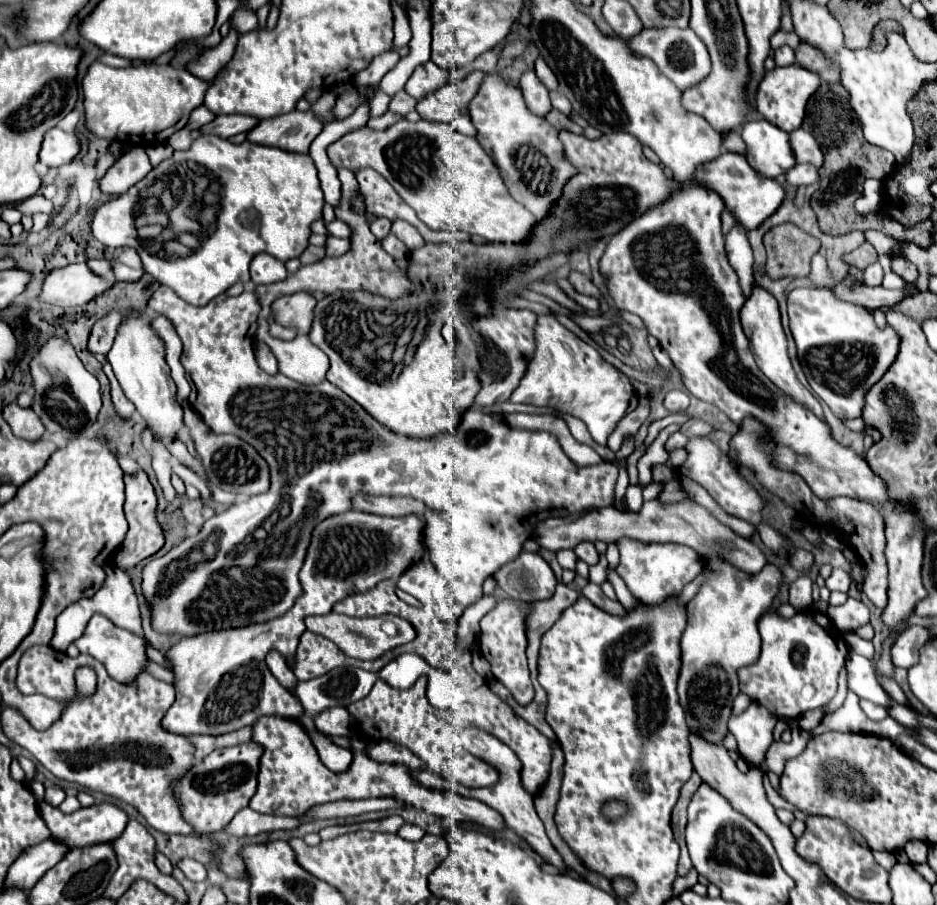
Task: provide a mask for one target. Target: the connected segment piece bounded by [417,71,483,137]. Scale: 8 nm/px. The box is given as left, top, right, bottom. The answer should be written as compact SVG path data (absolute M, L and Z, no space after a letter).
M475 71L457 83L447 83L425 95L417 103L417 113L427 121L447 123L461 135L473 137L477 131L469 119L469 101L477 93L481 81L483 73Z

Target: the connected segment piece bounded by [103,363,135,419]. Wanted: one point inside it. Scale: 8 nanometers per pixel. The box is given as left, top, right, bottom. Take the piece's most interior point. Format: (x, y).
(125, 408)

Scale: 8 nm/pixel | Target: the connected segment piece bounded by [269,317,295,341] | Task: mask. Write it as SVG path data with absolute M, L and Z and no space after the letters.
M269 317L269 323L271 323L271 337L277 337L277 339L283 339L283 341L289 341L289 339L293 339L295 337L295 331L293 329L287 329L287 327L281 327L281 325L277 325L271 317Z

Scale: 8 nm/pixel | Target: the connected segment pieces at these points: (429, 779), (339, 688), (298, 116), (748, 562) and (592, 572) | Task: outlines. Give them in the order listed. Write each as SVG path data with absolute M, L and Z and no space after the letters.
M467 727L467 729L463 729L463 733L467 733L467 739L469 739L469 747L467 747L467 749L469 749L475 757L483 759L485 763L493 765L493 767L499 771L499 783L495 783L493 787L483 787L483 789L469 789L469 787L463 787L461 783L447 781L445 777L439 777L439 775L433 775L433 773L427 773L427 771L415 771L415 773L413 773L415 779L417 779L421 785L429 787L429 789L439 789L439 791L443 791L443 789L453 789L455 793L459 793L459 795L463 795L463 797L475 797L475 799L479 799L481 803L487 803L489 807L493 807L495 811L499 811L501 817L503 817L503 821L505 821L505 825L511 827L517 835L521 835L547 863L565 869L565 863L563 863L561 855L553 849L553 845L551 845L551 841L549 841L549 837L547 837L547 833L545 833L545 827L543 827L543 823L541 823L541 819L539 819L539 815L537 815L537 811L535 811L535 807L533 807L533 795L529 795L529 793L523 789L523 785L521 785L521 761L517 759L517 755L515 755L505 743L501 743L497 737L493 737L493 735L487 733L487 731L481 731L481 729L477 729L477 727Z
M337 667L329 673L325 673L323 677L317 677L317 679L311 679L311 681L301 681L295 689L295 697L303 703L303 709L305 709L305 717L301 717L299 721L303 723L303 727L307 731L313 731L313 717L329 707L349 707L351 703L363 699L369 695L373 683L375 683L377 675L371 673L371 671L363 671L363 669L357 669L357 667Z
M291 111L259 121L259 125L247 133L247 139L251 143L279 147L289 153L309 153L309 145L321 131L323 123L311 111Z
M685 497L679 503L661 503L661 501L645 501L639 513L619 513L615 507L603 507L603 509L593 509L585 511L579 515L567 515L567 517L549 517L547 521L539 523L533 539L539 541L541 547L549 551L559 551L559 549L575 549L581 541L605 541L605 543L615 543L621 537L629 539L639 539L645 543L683 543L693 547L701 557L715 555L725 561L729 559L735 567L739 567L745 573L759 573L769 561L763 555L763 551L751 543L749 539L737 535L731 531L727 525L719 523L703 505L695 503L693 499Z
M601 557L601 561L593 567L589 567L589 581L601 585L603 581L607 581L607 561L605 557Z

